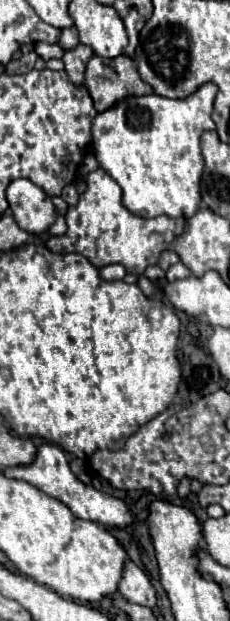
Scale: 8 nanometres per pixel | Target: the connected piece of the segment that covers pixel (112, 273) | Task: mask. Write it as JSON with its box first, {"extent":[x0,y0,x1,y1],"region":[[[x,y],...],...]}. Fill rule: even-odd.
{"extent":[100,264,126,280],"region":[[[110,264],[110,266],[100,268],[100,276],[104,280],[122,280],[126,276],[126,270],[122,264]]]}

